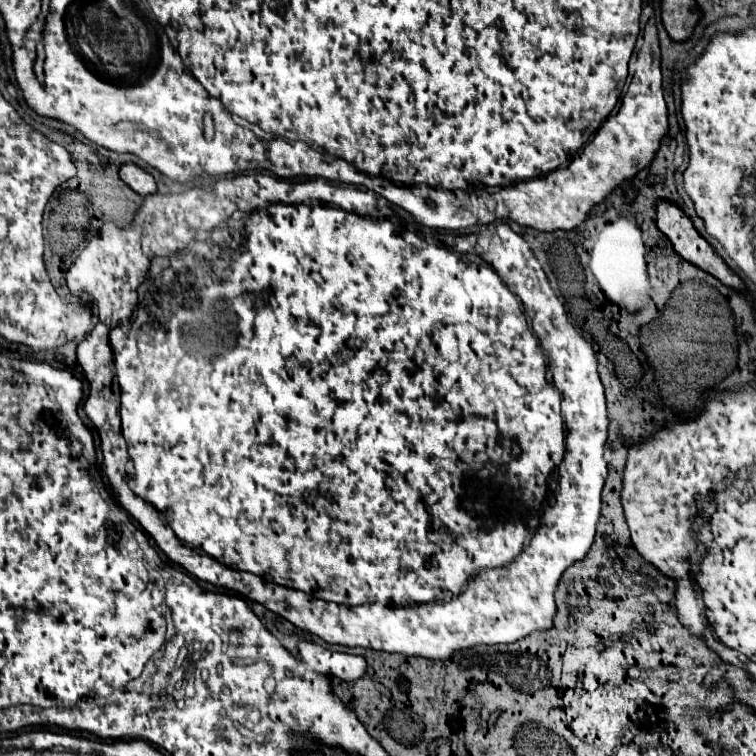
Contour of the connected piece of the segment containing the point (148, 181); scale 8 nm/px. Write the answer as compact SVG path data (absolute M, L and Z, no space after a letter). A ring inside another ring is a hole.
M125 163L121 165L121 171L119 171L121 179L139 195L151 195L157 191L157 185L155 185L155 179L151 173L147 173L145 169L141 169L139 165L135 163Z

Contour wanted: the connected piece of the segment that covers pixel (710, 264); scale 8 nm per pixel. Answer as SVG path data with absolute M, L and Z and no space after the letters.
M659 199L657 205L655 205L655 209L657 209L657 227L669 237L669 241L673 243L673 249L675 249L685 261L695 263L697 267L701 267L701 269L705 269L707 273L715 275L721 283L725 283L725 285L729 285L729 287L735 287L735 289L739 289L739 291L745 287L743 281L741 281L741 279L723 263L723 259L713 251L713 247L697 233L697 229L693 227L691 219L689 219L675 203L665 201L665 199Z

